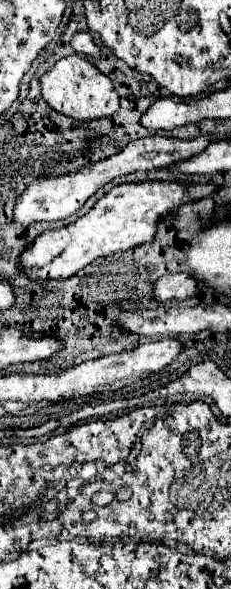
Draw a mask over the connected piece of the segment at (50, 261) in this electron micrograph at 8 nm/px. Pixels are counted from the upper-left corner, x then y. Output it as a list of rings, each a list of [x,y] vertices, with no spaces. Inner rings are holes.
[[[127,183],[105,193],[83,217],[61,229],[43,231],[35,243],[29,243],[19,255],[19,269],[31,281],[69,279],[97,257],[127,251],[131,247],[153,241],[157,219],[177,209],[185,201],[201,199],[213,193],[215,185],[183,185],[183,183]]]

